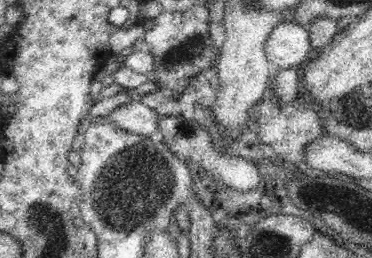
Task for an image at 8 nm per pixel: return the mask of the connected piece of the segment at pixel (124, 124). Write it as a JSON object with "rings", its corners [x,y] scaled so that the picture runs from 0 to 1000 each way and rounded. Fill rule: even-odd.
{"rings":[[[360,391],[315,415],[290,461],[306,473],[317,500],[403,535],[427,508],[430,442],[379,395]]]}

